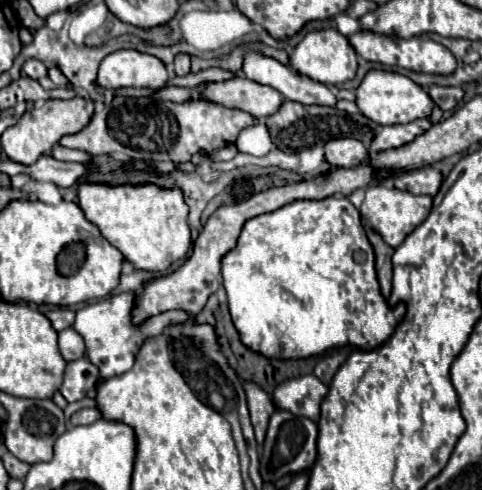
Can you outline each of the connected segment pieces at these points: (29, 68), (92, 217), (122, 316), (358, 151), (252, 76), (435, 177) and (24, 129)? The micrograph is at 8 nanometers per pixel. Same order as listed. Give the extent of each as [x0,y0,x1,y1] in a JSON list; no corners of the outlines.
[[22,59,46,79],[78,183,192,271],[74,293,188,379],[324,137,368,167],[242,51,336,105],[394,167,442,197],[2,97,94,165]]

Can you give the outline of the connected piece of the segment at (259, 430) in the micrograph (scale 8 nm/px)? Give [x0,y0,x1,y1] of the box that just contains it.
[244,383,276,443]

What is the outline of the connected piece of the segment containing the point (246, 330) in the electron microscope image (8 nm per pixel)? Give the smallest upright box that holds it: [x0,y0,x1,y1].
[222,197,406,359]

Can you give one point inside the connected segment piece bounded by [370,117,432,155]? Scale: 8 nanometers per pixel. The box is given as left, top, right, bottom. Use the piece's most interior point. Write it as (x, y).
(393, 136)

